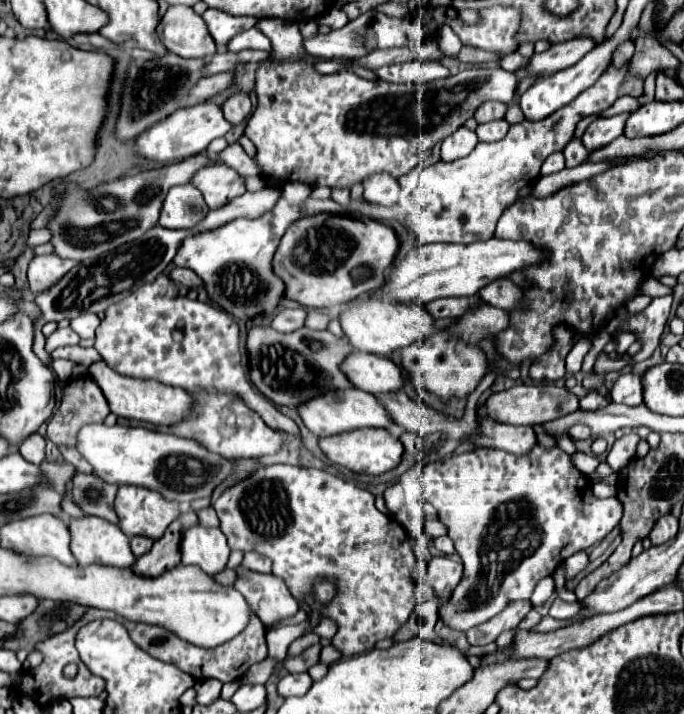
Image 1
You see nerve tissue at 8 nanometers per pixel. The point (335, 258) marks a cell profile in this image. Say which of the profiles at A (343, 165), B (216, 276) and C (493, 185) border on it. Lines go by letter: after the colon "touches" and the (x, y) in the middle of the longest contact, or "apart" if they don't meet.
A: apart
B: touches (275, 252)
C: touches (344, 214)

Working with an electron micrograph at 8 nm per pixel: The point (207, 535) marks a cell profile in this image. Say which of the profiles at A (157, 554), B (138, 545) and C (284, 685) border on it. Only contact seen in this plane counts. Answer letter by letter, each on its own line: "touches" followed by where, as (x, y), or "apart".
A: touches (181, 538)
B: apart
C: apart

